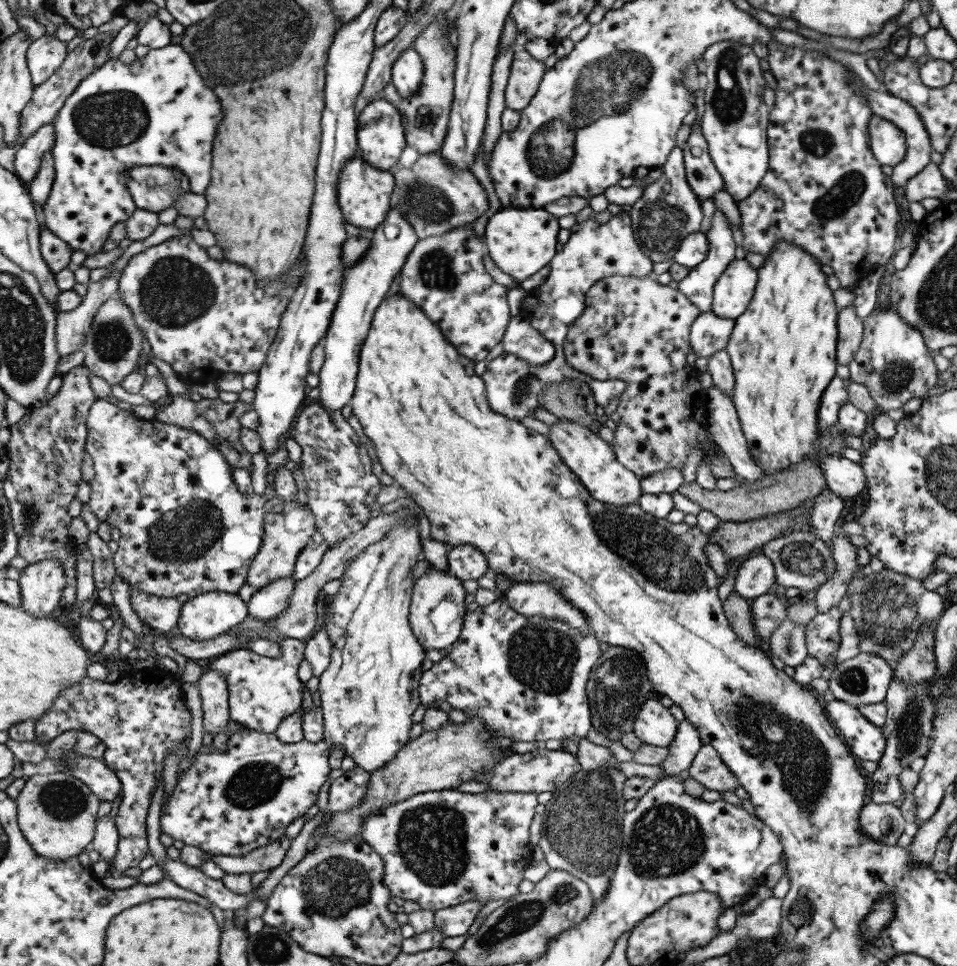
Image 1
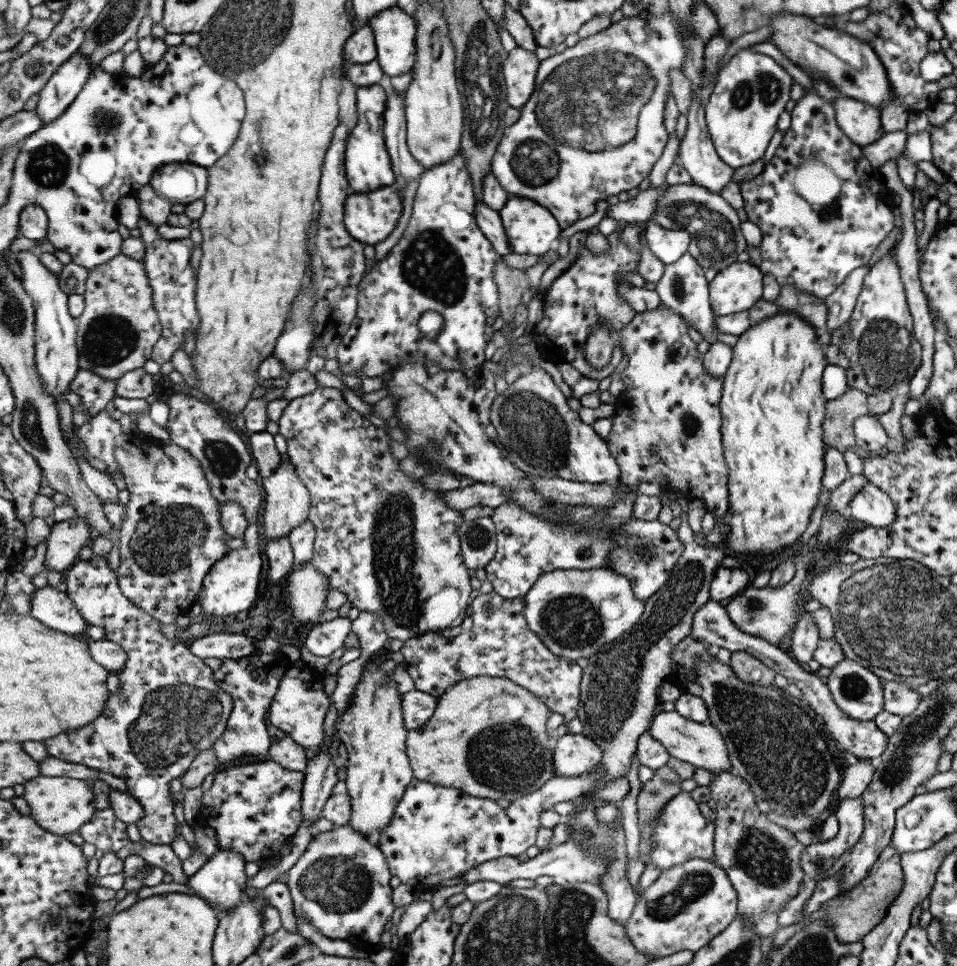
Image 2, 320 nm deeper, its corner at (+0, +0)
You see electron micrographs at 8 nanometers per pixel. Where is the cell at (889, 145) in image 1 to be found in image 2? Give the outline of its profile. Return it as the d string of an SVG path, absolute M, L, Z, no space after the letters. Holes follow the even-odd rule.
M843 96L835 97L830 105L837 126L856 145L867 146L885 133L879 125L879 109Z

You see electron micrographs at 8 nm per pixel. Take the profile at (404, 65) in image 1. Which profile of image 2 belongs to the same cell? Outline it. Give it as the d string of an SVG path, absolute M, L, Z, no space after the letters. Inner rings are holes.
M398 7L377 14L369 22L377 45L377 62L390 78L412 68L415 60L416 24Z

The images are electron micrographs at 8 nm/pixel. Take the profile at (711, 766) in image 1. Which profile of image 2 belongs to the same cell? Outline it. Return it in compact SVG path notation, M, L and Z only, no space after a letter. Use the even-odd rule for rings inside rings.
M719 771L711 774L712 779L709 783L710 798L716 802L715 832L713 836L713 854L714 862L722 867L723 872L727 875L729 882L737 894L736 914L744 916L748 922L752 922L752 930L761 939L772 935L779 927L777 920L780 906L784 906L790 898L793 898L799 890L803 871L800 867L800 852L806 848L795 840L793 832L769 822L765 813L761 813L755 805L756 799L752 790L741 777L729 771Z

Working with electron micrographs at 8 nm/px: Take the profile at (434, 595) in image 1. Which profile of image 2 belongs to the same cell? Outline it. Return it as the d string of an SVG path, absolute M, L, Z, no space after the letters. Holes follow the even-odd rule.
M319 387L315 392L290 401L286 408L286 413L280 418L279 432L283 434L287 440L287 453L296 466L297 474L304 479L305 486L308 487L312 496L312 509L310 510L308 520L314 522L317 529L316 541L314 544L314 557L316 567L329 580L333 588L340 590L348 596L353 607L360 611L366 610L373 614L378 614L381 619L383 630L389 639L397 638L397 640L407 640L427 631L427 624L423 618L423 608L429 596L441 592L445 586L453 586L459 594L457 600L457 612L455 612L455 620L461 620L461 614L467 604L469 604L468 594L471 591L469 587L468 568L464 565L461 547L458 537L458 530L462 523L462 512L449 508L448 504L442 499L441 490L433 492L423 488L418 484L417 479L411 479L401 473L397 467L398 460L393 457L389 449L388 434L384 428L378 428L366 419L358 410L355 410L349 402L347 402L344 392L337 388Z

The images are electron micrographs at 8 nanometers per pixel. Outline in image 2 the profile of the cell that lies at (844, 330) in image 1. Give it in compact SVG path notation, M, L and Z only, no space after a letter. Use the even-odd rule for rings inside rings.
M867 265L860 267L849 272L842 284L823 300L826 306L824 328L827 328L827 331L839 328L849 318L861 291L863 278L868 271Z

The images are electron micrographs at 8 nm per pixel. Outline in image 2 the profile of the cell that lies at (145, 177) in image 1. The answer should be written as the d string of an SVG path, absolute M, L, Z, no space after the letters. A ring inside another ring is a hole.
M173 163L161 167L150 183L162 197L187 206L204 198L209 179L208 167Z

